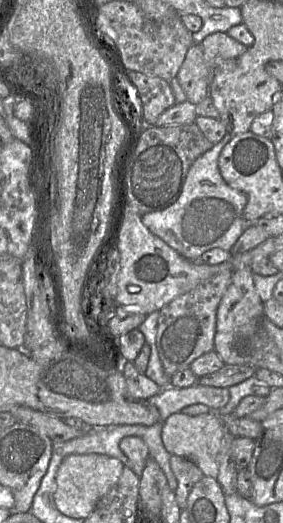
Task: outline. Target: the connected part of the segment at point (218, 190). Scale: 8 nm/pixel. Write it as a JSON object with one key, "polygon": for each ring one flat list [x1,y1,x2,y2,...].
{"polygon":[[228,133,221,142,215,144,212,149,204,153,192,164,181,192,173,204,163,210,149,212,141,216,141,222,153,235,160,238,188,260,199,261,205,252,215,248,231,252,250,224,244,216,244,210,248,202,247,196,243,192,231,188,225,182,219,170,219,156,232,137,233,135]]}

